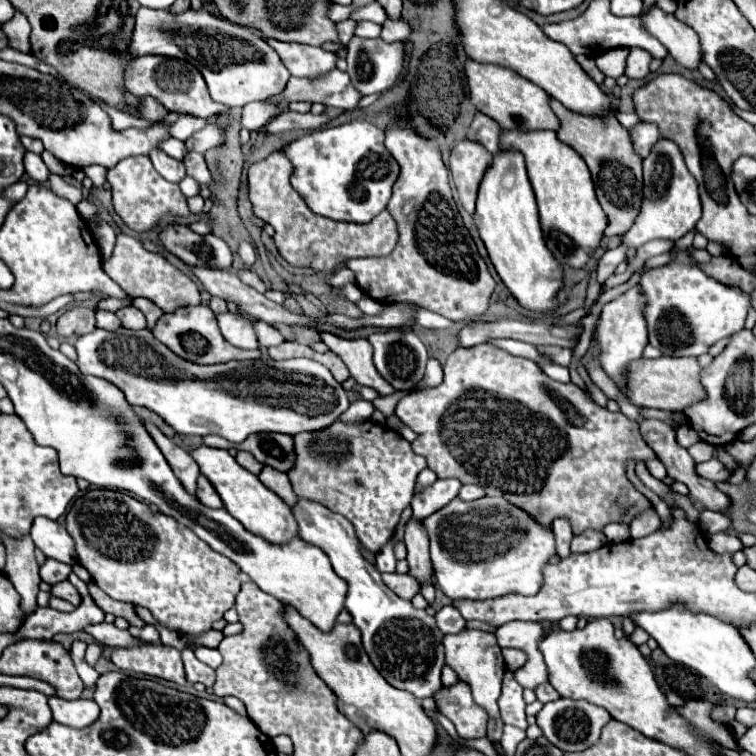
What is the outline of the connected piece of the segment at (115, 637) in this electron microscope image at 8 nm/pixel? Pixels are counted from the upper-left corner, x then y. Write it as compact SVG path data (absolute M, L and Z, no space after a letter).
M110 623L90 625L90 627L84 627L84 631L86 631L88 635L92 635L100 645L108 645L108 647L138 645L138 639L134 639L128 631L122 631L122 629L118 629L116 625L110 625Z

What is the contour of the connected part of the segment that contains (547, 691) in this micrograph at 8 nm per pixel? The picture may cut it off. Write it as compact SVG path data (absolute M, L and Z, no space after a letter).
M542 683L542 685L538 685L536 689L534 689L534 693L536 693L536 697L538 697L538 701L540 703L548 703L548 701L556 701L560 695L556 693L556 689L550 685L550 683Z

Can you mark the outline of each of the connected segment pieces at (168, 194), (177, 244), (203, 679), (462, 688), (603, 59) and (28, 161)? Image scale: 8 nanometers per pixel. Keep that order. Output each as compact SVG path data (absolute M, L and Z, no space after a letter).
M146 155L122 159L116 167L108 169L106 181L110 183L110 189L112 189L112 201L114 201L116 213L136 233L144 233L144 231L152 229L164 213L174 213L174 215L188 215L190 213L186 197L182 195L178 183L166 181L154 169L152 161Z
M172 223L160 233L162 245L190 265L224 267L232 265L232 251L216 235L198 235L186 223Z
M184 649L182 651L182 659L184 659L184 669L186 669L186 679L188 683L204 683L206 687L214 685L214 669L202 665L192 649Z
M458 681L450 687L442 687L434 693L438 713L448 717L462 739L486 737L488 713L474 703L472 691L466 683Z
M610 49L610 51L602 53L596 59L598 61L598 69L606 77L618 79L624 73L624 67L626 67L626 55L628 55L628 49Z
M26 153L24 157L24 165L26 165L26 173L36 181L36 183L46 183L50 177L50 169L46 167L46 163L42 161L40 155L36 153Z

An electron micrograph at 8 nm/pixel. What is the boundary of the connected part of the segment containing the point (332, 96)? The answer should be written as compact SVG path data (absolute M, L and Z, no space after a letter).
M332 69L326 75L314 79L290 77L286 89L276 97L280 103L290 101L308 101L308 103L326 103L340 109L354 109L362 95L350 87L350 79L344 71Z

